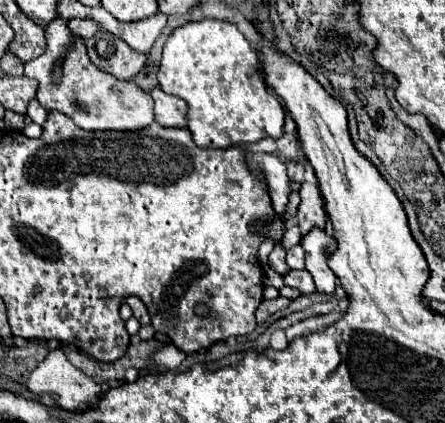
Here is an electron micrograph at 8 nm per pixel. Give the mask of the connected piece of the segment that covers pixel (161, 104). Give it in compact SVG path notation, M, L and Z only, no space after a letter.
M159 87L151 91L151 97L155 101L155 121L161 127L187 127L189 105L185 105L185 101L181 101L179 97L167 95Z

